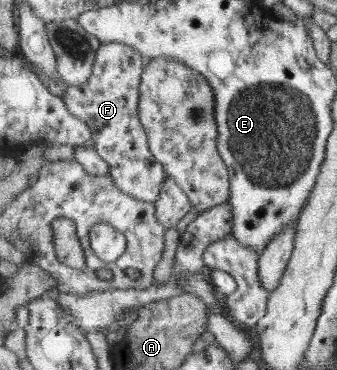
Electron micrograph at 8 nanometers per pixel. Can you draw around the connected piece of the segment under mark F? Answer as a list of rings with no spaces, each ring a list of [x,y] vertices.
[[[102,43],[98,48],[93,74],[86,83],[71,86],[64,100],[68,109],[80,119],[83,119],[92,129],[91,145],[109,163],[109,173],[122,191],[136,199],[155,203],[161,197],[163,183],[167,173],[149,146],[149,135],[143,126],[139,111],[140,87],[142,74],[145,73],[146,57],[135,47],[123,43]]]

